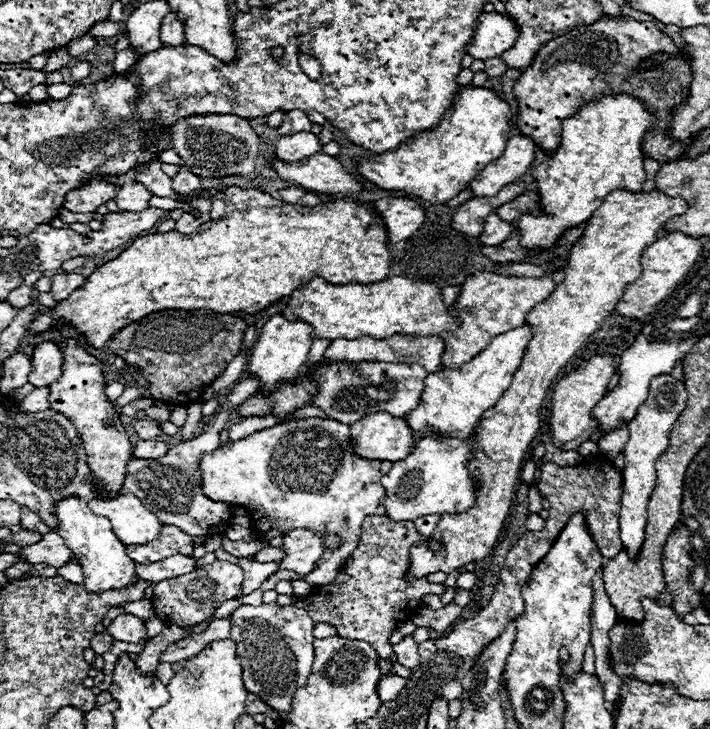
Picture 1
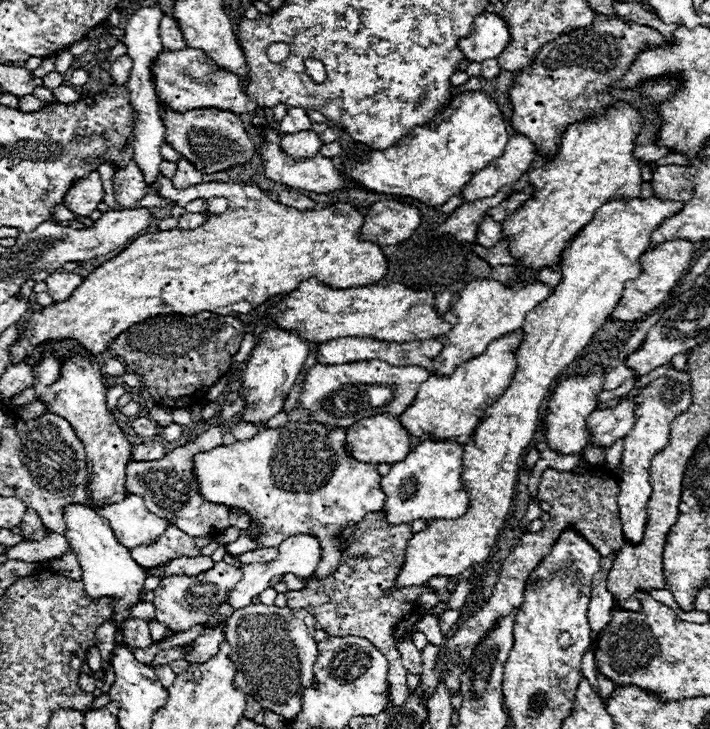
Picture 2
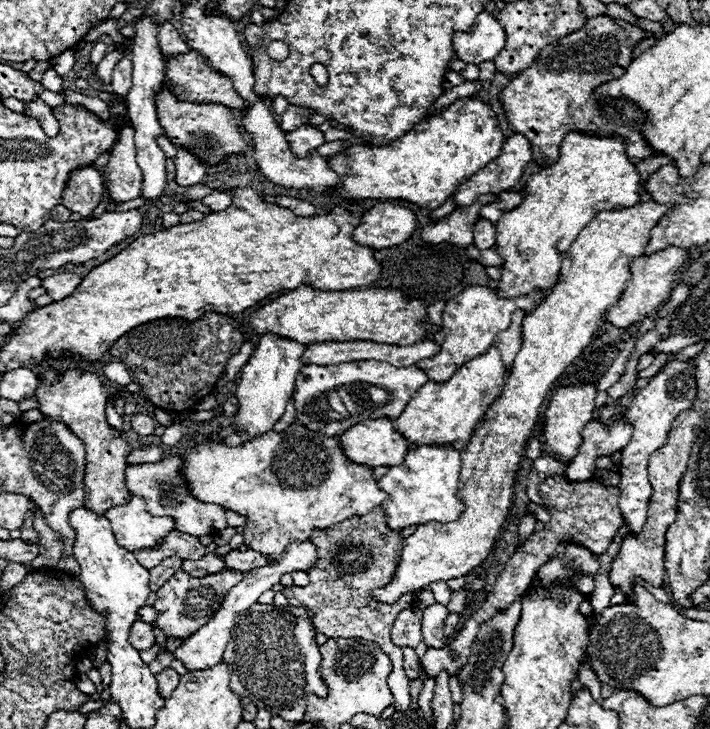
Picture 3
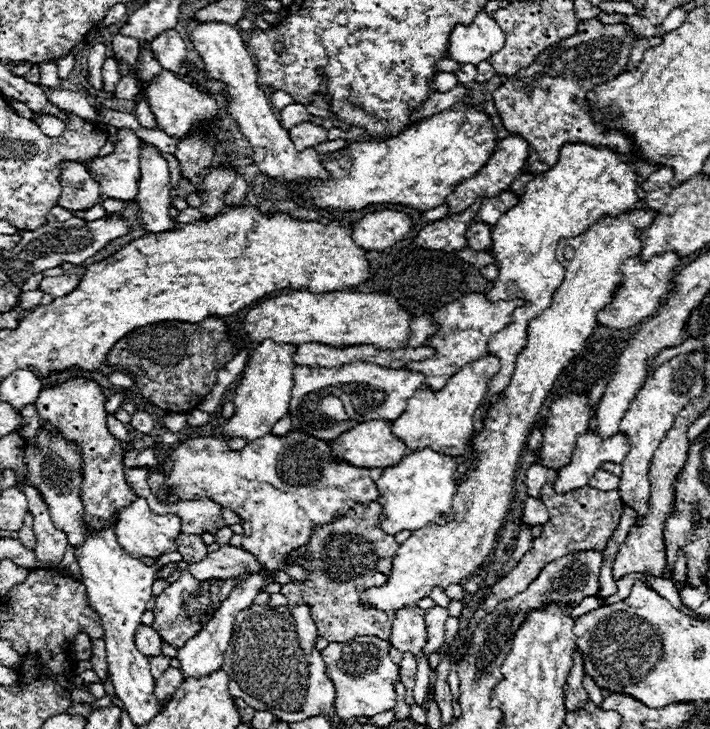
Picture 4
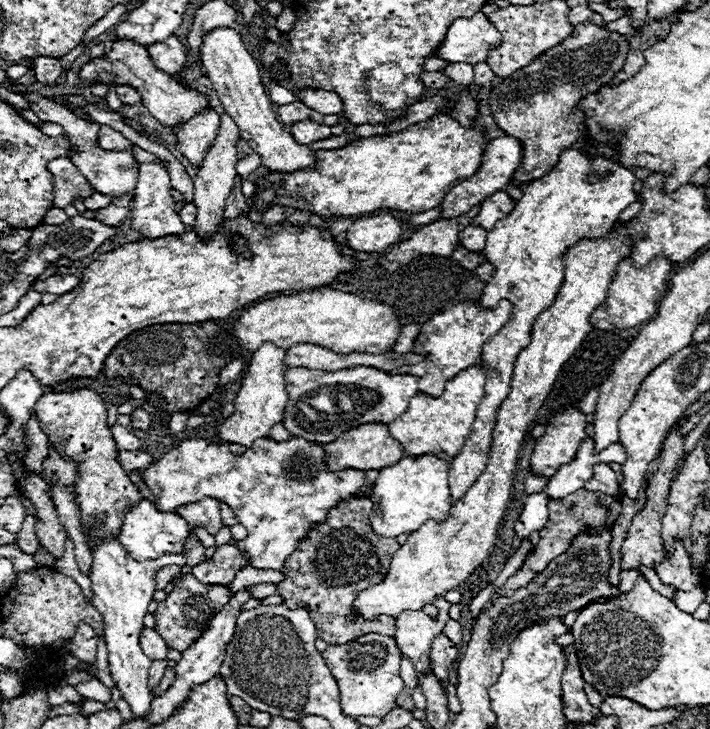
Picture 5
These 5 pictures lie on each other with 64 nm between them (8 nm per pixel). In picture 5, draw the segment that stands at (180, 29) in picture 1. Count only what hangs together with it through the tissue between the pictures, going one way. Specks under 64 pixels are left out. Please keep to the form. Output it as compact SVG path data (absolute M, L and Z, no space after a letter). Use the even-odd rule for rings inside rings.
M178 36L162 40L160 44L150 44L148 54L154 66L168 74L178 74L186 64L186 50Z

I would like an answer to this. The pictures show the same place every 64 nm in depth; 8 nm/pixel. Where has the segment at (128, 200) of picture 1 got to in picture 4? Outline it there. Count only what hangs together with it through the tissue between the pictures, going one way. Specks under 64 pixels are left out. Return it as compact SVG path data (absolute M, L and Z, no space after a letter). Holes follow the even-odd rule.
M120 128L118 142L106 158L92 158L82 162L100 182L104 196L114 200L134 200L138 194L138 136L130 128Z

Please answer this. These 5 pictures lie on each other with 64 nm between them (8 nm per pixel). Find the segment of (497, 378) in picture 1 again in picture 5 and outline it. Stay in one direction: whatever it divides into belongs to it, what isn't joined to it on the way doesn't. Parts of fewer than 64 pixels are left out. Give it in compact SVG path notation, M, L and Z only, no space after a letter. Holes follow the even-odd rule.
M475 364L458 372L446 384L446 390L438 398L430 398L430 396L424 396L418 392L416 398L410 400L408 410L400 418L396 418L394 422L388 424L390 436L400 440L400 444L404 446L408 456L434 454L444 460L454 458L462 450L462 446L470 434L470 426L474 422L474 410L478 408L478 402L482 400L482 394L484 394L486 374L488 374L488 366Z

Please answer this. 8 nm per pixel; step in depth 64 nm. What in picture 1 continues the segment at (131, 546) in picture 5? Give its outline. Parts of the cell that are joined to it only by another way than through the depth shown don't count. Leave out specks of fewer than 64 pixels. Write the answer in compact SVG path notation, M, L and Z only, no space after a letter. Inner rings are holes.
M132 494L94 498L88 502L88 508L100 516L108 516L122 544L146 544L154 540L162 528L162 522Z

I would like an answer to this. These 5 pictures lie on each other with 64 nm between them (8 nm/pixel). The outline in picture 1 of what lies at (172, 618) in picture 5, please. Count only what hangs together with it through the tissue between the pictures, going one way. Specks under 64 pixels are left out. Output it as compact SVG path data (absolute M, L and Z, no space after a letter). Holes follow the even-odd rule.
M216 560L190 574L154 584L154 594L150 600L152 600L156 616L162 622L178 624L178 626L192 626L192 624L200 624L206 618L210 618L216 612L216 608L224 604L226 600L240 596L242 582L244 582L244 572L240 566L226 562L226 560Z

